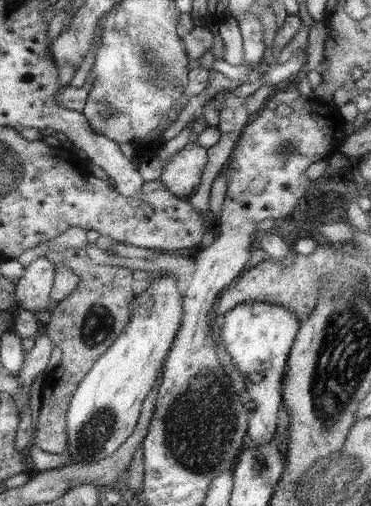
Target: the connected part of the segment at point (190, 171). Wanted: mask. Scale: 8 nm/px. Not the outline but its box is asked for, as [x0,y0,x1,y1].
[159,137,207,198]

